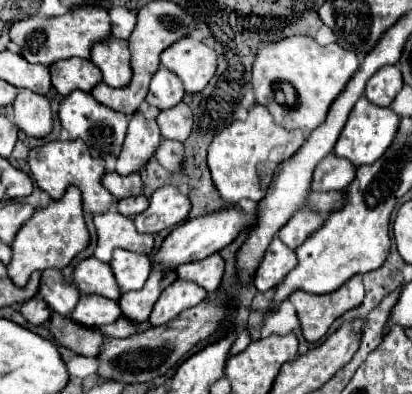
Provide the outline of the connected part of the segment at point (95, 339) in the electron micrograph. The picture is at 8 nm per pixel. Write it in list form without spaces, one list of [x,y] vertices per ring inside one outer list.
[[[53,314],[49,330],[57,338],[59,344],[63,344],[65,348],[73,350],[75,354],[81,354],[81,356],[99,356],[99,352],[101,352],[103,334],[97,332],[97,330],[93,330],[93,328],[85,328],[85,326],[73,322],[67,316]]]

